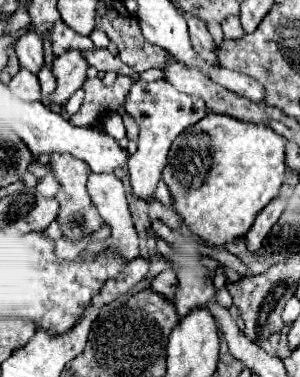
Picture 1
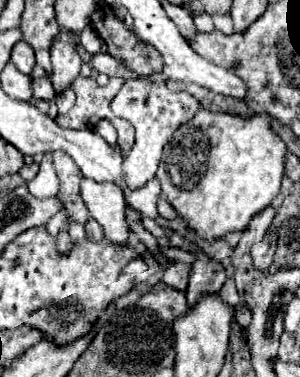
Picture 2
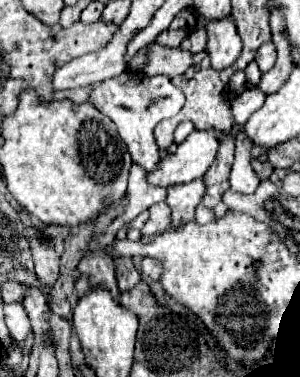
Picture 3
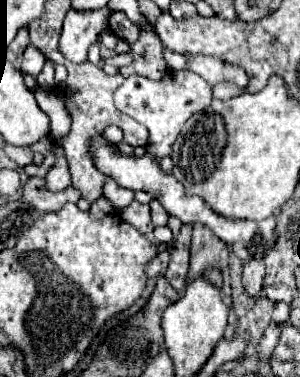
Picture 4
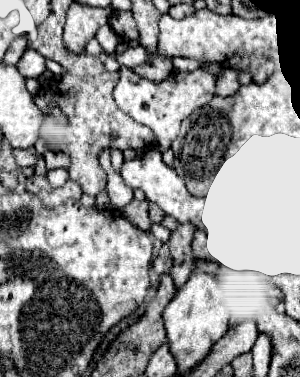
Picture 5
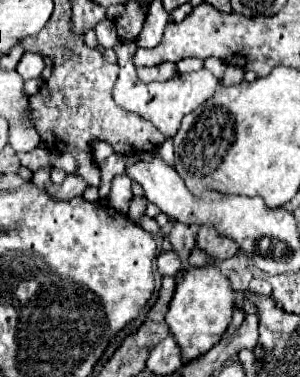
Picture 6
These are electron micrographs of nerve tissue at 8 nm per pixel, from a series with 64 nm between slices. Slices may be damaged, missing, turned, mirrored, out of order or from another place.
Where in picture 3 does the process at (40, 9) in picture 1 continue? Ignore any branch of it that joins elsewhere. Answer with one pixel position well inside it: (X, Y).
(248, 0)

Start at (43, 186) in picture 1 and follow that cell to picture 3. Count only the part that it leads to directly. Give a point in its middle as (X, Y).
(242, 180)

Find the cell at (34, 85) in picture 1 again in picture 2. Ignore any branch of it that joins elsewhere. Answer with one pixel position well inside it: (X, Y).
(17, 86)

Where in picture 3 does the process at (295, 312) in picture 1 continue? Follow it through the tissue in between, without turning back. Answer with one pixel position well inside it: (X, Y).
(15, 318)

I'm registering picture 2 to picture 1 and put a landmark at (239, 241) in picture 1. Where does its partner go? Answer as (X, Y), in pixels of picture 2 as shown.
(231, 244)

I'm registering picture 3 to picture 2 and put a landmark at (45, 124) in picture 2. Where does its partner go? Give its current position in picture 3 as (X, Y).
(246, 121)

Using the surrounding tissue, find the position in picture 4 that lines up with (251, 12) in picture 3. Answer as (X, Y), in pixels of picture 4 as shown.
(48, 12)

